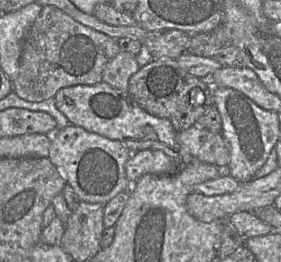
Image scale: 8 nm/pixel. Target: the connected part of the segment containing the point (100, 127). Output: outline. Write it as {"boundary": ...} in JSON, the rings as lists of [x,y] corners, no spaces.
{"boundary":[[[102,81],[95,85],[62,88],[56,93],[54,99],[57,109],[65,115],[71,125],[118,141],[130,152],[160,150],[175,160],[183,160],[184,164],[190,160],[177,141],[177,132],[171,122],[143,110],[133,101],[128,92],[116,90]]]}

